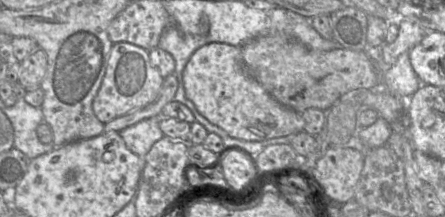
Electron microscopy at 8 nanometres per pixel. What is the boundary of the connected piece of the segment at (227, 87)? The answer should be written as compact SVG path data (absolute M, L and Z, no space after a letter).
M209 43L197 49L183 71L185 95L210 123L229 136L244 141L263 141L293 136L304 131L301 113L285 107L248 75L241 47L226 43Z

